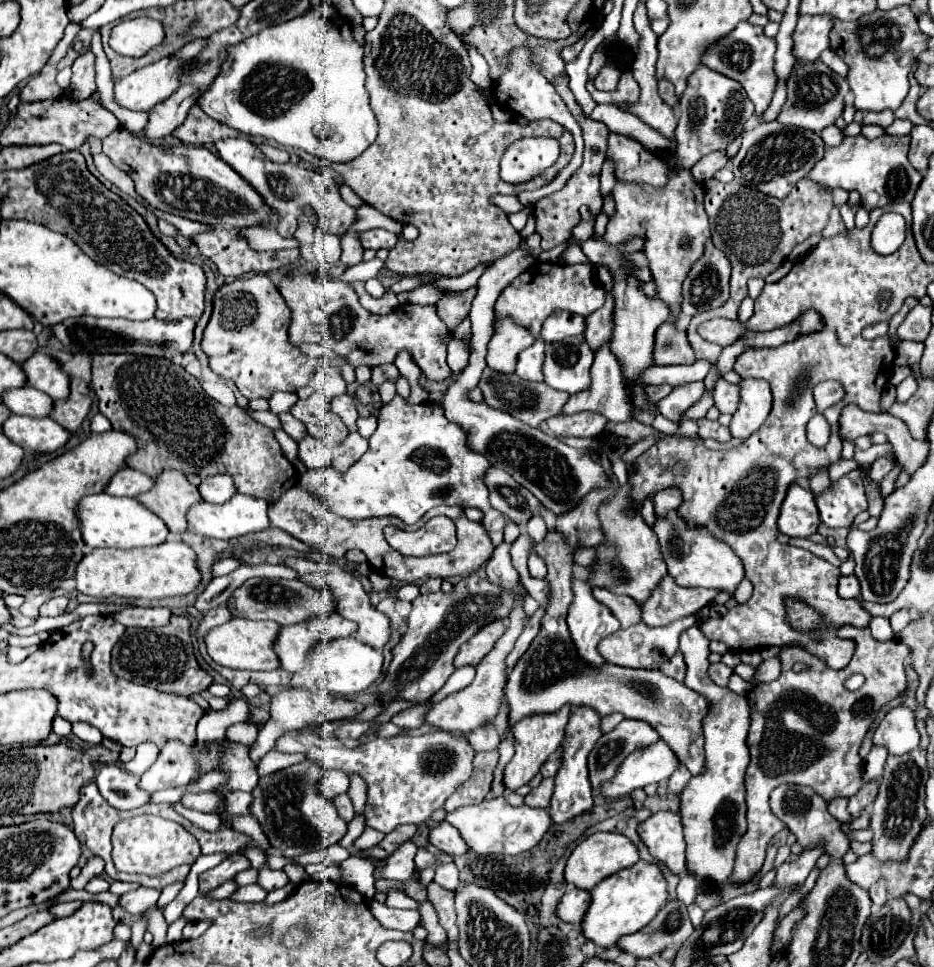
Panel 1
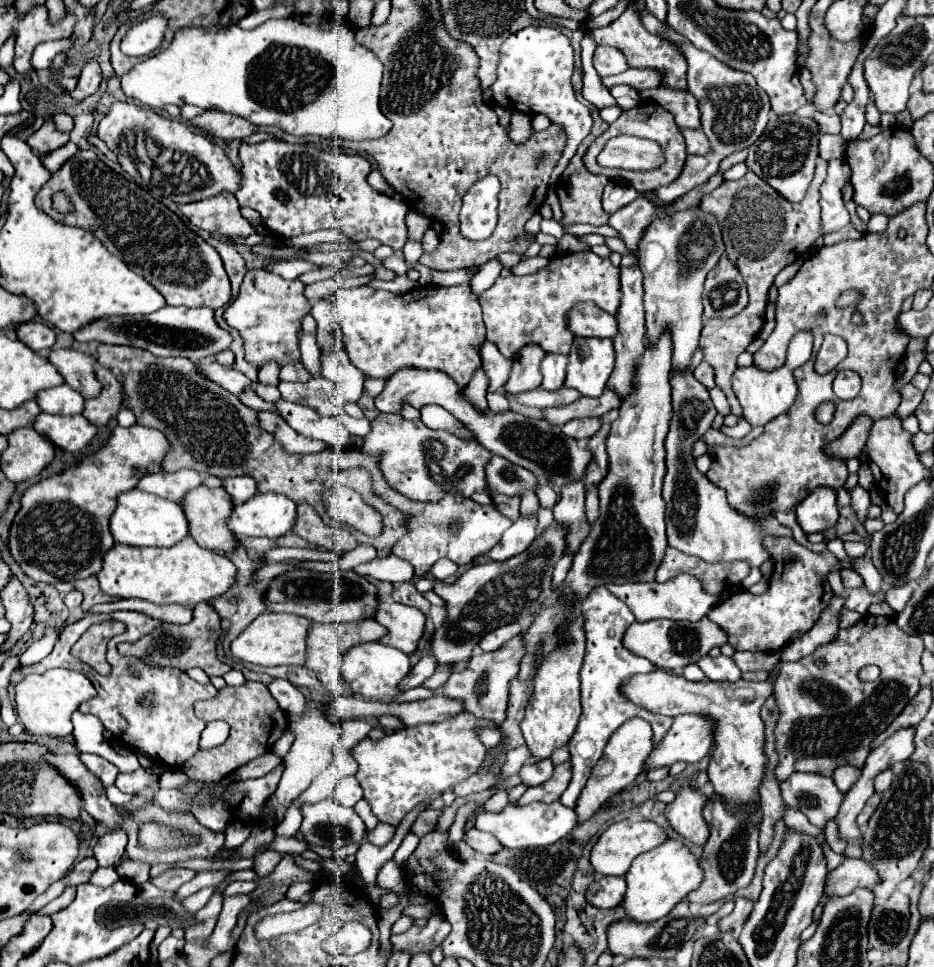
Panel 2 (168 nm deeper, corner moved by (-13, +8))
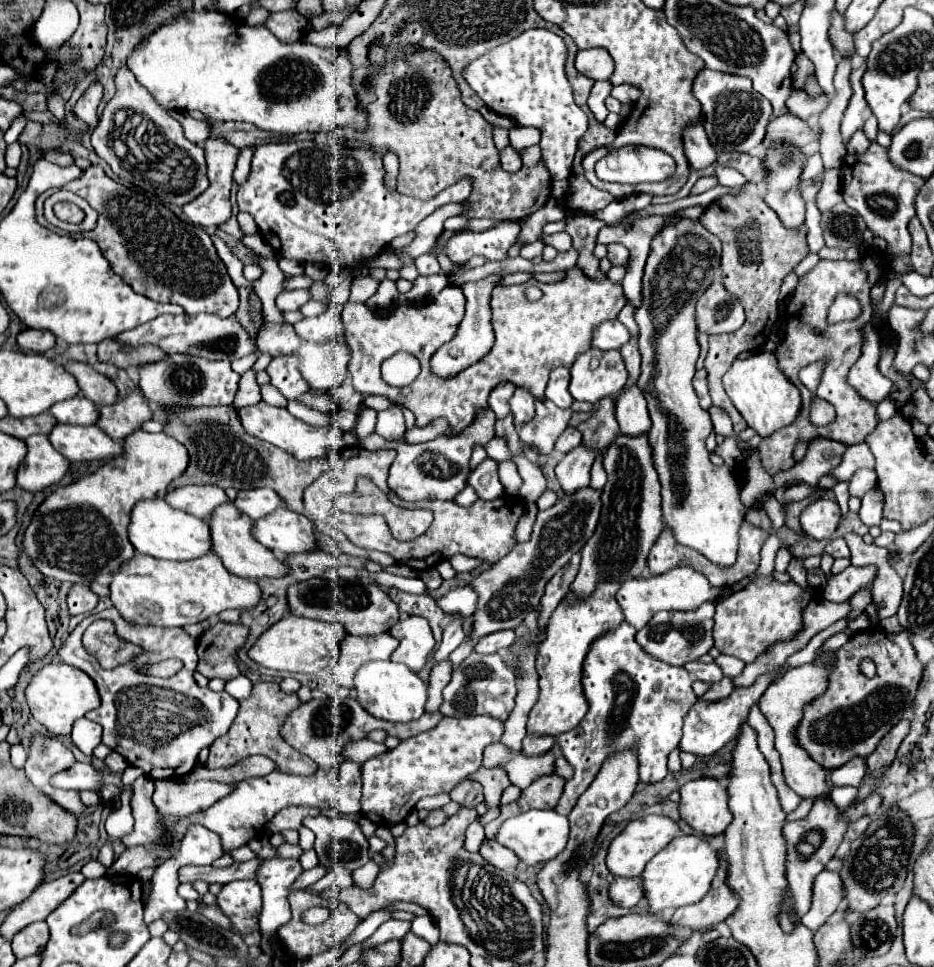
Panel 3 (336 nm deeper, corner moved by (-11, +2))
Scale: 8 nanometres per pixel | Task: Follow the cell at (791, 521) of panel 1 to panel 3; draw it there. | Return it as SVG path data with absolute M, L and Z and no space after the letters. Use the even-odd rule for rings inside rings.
M818 498L806 506L800 516L800 524L804 534L814 540L832 538L840 522L840 506L832 498Z

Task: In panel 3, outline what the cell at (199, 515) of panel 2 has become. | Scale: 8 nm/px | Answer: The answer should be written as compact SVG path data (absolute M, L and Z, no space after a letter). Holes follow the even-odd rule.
M232 502L230 506L222 506L222 510L218 510L218 514L214 514L214 518L210 520L210 534L212 534L212 542L214 542L214 554L222 558L226 570L230 570L236 576L242 578L252 578L252 580L262 580L262 578L282 578L290 574L290 568L278 560L274 556L272 550L268 550L266 546L262 546L254 536L252 536L252 524L254 520L246 514L242 514Z

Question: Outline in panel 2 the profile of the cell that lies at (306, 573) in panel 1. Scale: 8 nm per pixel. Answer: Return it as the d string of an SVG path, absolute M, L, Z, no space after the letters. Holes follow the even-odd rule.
M378 598L374 618L388 630L388 634L382 636L380 642L408 654L416 650L416 644L424 630L424 614L420 610L396 602L386 604Z

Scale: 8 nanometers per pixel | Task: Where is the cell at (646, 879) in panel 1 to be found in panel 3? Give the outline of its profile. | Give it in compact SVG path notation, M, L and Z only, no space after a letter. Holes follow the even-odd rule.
M678 836L674 838L662 852L658 852L642 872L644 890L650 904L650 912L660 912L664 908L680 908L686 904L694 904L702 900L702 896L710 890L712 878L718 870L718 852L710 846L704 836Z

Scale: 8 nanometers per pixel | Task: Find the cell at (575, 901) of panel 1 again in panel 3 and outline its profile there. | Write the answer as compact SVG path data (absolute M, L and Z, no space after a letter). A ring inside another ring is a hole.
M616 878L610 886L610 898L622 908L634 908L644 898L642 878Z

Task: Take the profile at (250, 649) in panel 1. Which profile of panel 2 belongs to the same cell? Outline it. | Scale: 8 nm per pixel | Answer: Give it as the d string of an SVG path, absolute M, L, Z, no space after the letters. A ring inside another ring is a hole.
M264 612L254 622L250 622L238 638L232 640L232 656L240 662L260 664L260 666L282 666L282 664L304 664L306 656L306 634L310 620L294 614L274 614Z

